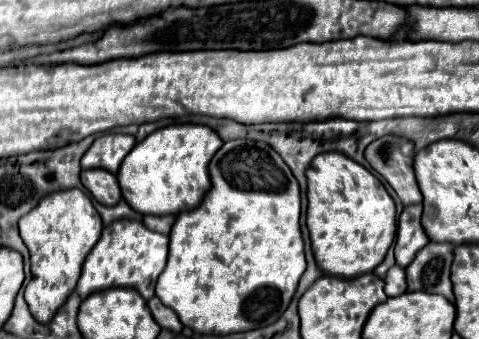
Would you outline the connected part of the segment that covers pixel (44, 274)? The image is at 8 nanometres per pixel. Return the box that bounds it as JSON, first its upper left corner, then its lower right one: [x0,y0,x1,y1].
[20,189,102,323]

